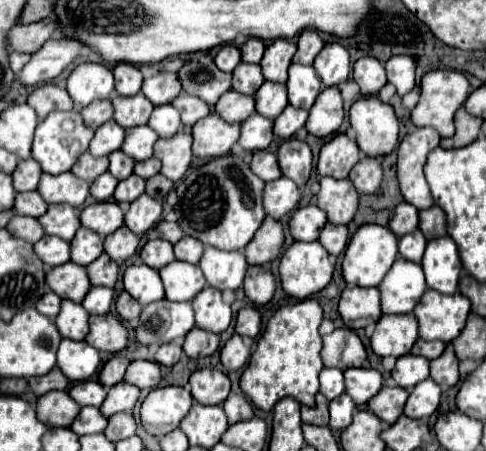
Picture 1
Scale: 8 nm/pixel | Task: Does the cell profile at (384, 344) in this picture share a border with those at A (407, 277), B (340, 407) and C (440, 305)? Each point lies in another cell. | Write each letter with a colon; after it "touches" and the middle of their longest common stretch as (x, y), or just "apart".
A: touches (397, 314)
B: apart
C: touches (417, 323)

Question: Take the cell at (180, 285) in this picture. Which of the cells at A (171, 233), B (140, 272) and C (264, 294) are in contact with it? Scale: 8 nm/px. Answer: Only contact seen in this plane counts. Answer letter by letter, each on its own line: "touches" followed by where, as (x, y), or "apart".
A: apart
B: touches (162, 283)
C: apart

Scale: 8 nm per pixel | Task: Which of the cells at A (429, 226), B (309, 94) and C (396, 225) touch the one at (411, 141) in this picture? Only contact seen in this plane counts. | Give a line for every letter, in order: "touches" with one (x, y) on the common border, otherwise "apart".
A: touches (426, 208)
B: apart
C: touches (411, 204)

